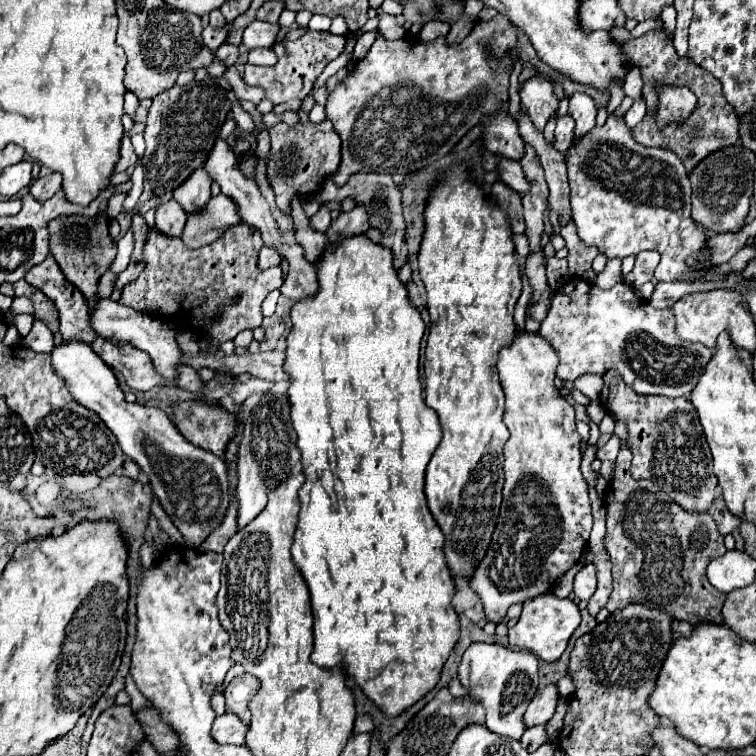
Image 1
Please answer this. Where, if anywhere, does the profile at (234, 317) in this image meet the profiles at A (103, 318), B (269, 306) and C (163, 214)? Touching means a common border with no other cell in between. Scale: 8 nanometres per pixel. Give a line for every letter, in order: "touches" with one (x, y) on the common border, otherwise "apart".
A: touches (148, 313)
B: touches (264, 299)
C: touches (164, 235)

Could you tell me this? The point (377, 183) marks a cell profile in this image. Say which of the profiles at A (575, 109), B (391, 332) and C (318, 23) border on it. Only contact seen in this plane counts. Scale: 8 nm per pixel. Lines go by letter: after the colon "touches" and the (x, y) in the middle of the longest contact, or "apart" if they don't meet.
A: apart
B: touches (390, 254)
C: apart

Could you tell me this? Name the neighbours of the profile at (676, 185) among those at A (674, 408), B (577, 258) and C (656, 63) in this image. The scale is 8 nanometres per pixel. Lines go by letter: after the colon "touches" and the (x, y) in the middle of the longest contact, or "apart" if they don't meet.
A: apart
B: touches (580, 239)
C: touches (660, 147)

